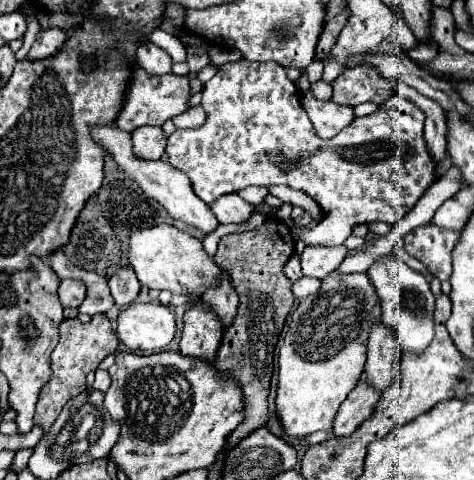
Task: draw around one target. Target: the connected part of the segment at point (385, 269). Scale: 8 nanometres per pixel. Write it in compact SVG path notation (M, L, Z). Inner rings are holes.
M393 254L379 256L367 270L373 286L377 288L377 296L381 300L381 322L391 326L397 334L397 344L401 350L417 350L421 352L433 340L433 306L435 296L429 288L427 278L405 266Z

